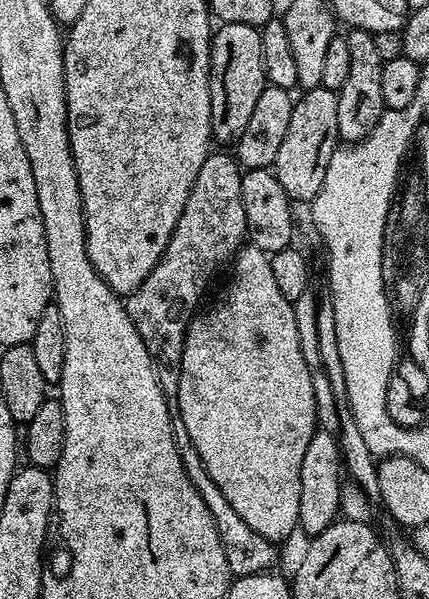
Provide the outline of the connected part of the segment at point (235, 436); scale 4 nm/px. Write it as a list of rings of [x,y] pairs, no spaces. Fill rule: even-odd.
[[[245,245],[231,263],[232,279],[224,290],[224,295],[203,312],[197,313],[186,332],[186,340],[182,348],[182,368],[178,376],[178,408],[182,420],[186,424],[186,432],[190,432],[190,440],[194,440],[194,448],[198,448],[198,456],[202,456],[202,464],[206,464],[206,472],[210,472],[210,480],[226,496],[226,501],[258,532],[258,536],[266,536],[266,540],[283,544],[292,533],[297,533],[300,524],[300,477],[302,476],[302,455],[310,444],[310,436],[318,429],[315,398],[311,374],[313,367],[306,364],[306,356],[302,356],[302,344],[298,341],[298,320],[294,320],[294,305],[282,296],[278,284],[274,281],[274,271],[270,269],[270,257],[256,246]]]

